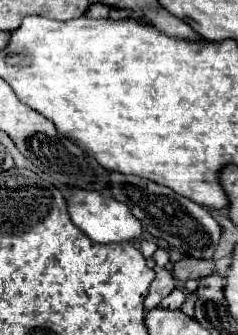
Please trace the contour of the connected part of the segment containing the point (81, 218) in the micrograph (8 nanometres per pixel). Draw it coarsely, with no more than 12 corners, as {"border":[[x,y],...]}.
{"border":[[77,190],[73,224],[93,242],[125,242],[143,228],[123,202]]}

